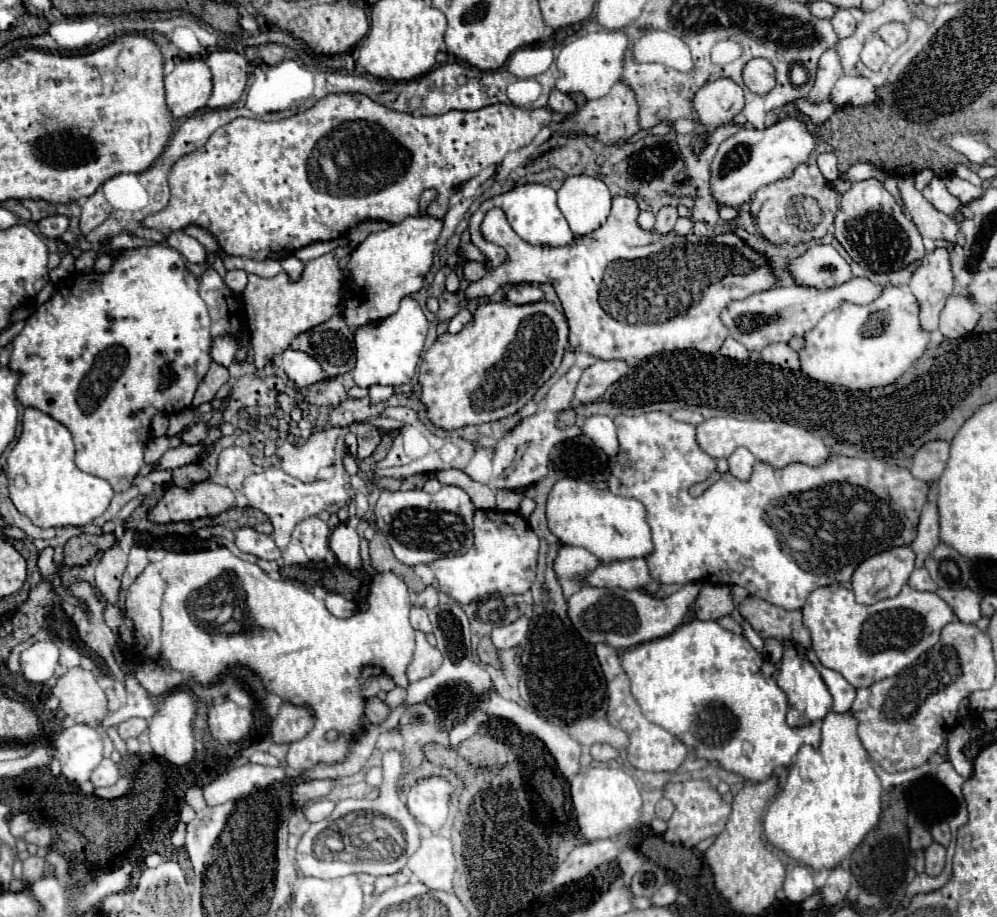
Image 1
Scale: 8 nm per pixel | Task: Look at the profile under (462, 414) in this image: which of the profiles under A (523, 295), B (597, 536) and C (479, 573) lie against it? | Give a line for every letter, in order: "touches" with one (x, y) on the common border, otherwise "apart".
A: touches (524, 304)
B: apart
C: apart

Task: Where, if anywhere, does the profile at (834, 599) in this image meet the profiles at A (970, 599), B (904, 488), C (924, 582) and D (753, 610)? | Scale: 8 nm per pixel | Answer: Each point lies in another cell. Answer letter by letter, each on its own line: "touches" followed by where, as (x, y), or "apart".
A: touches (947, 604)
B: touches (821, 587)
C: touches (920, 590)
D: touches (801, 619)

